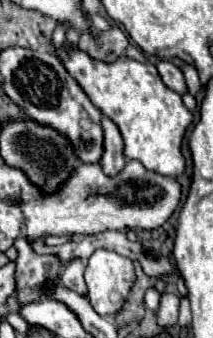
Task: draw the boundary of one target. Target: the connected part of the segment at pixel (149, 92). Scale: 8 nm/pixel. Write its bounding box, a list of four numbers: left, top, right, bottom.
[63,44,193,176]

